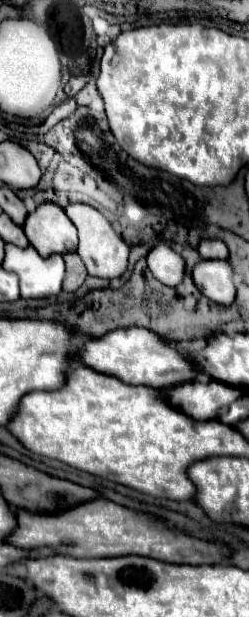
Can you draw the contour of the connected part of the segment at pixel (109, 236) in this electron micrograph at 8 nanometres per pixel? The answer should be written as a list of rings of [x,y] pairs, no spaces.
[[[70,204],[64,210],[66,210],[68,218],[74,222],[74,226],[78,228],[78,234],[80,234],[78,254],[84,260],[88,274],[96,276],[96,278],[108,278],[108,280],[120,278],[128,268],[128,252],[130,252],[130,246],[122,240],[122,236],[118,236],[112,230],[110,222],[96,208],[88,206],[88,204]]]

